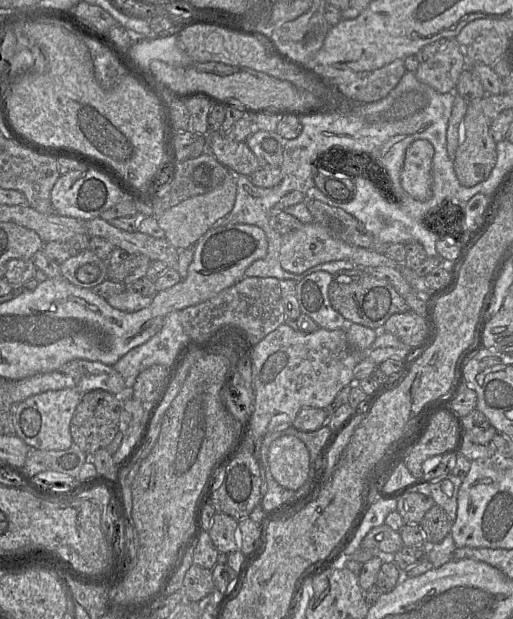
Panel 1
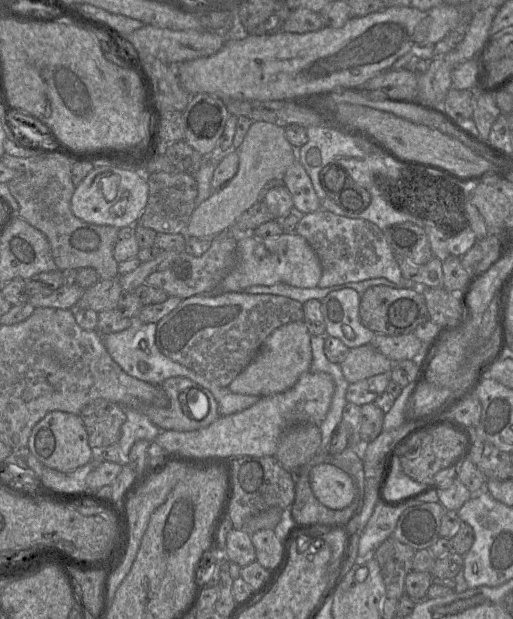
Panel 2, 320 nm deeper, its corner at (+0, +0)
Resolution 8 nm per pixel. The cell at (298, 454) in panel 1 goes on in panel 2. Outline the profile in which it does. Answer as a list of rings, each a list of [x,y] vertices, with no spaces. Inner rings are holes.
[[[332,464],[315,465],[310,471],[309,481],[318,501],[332,510],[347,508],[357,495],[352,477]]]

